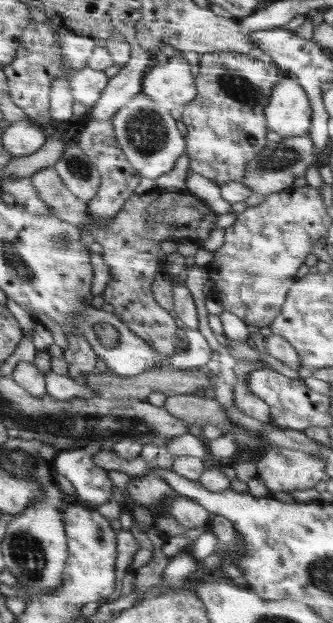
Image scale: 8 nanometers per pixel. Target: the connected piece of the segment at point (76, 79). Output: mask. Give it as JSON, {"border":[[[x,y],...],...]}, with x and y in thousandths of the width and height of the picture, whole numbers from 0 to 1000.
{"border":[[[243,109],[198,120],[222,156],[222,164],[237,164],[273,177],[303,156],[306,146],[321,140],[327,125],[312,114],[285,109]]]}

